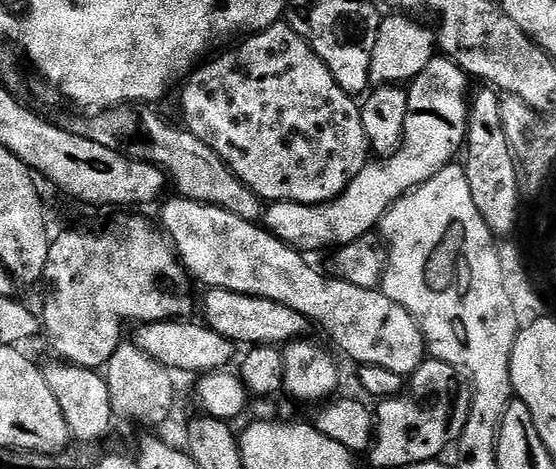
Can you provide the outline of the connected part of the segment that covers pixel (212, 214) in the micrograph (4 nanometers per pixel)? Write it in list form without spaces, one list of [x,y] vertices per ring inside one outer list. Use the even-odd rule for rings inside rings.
[[[181,196],[173,197],[167,197],[161,203],[160,226],[182,267],[195,283],[203,282],[203,287],[206,288],[276,300],[288,308],[296,308],[296,312],[309,318],[311,323],[318,325],[319,322],[330,333],[331,340],[362,366],[388,368],[388,372],[409,376],[416,368],[420,368],[422,362],[427,361],[426,337],[423,336],[422,329],[409,312],[400,308],[400,304],[393,302],[381,289],[360,288],[325,273],[322,275],[316,267],[309,266],[302,259],[305,257],[299,251],[280,241],[265,225],[240,220],[240,216],[224,212],[224,208],[205,206],[202,202],[193,202]]]

